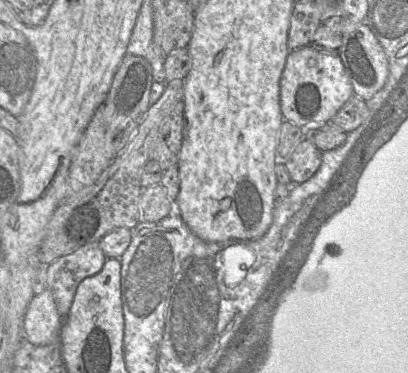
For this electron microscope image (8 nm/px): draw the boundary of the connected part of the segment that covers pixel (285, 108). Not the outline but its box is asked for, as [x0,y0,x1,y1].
[280,46,354,128]

